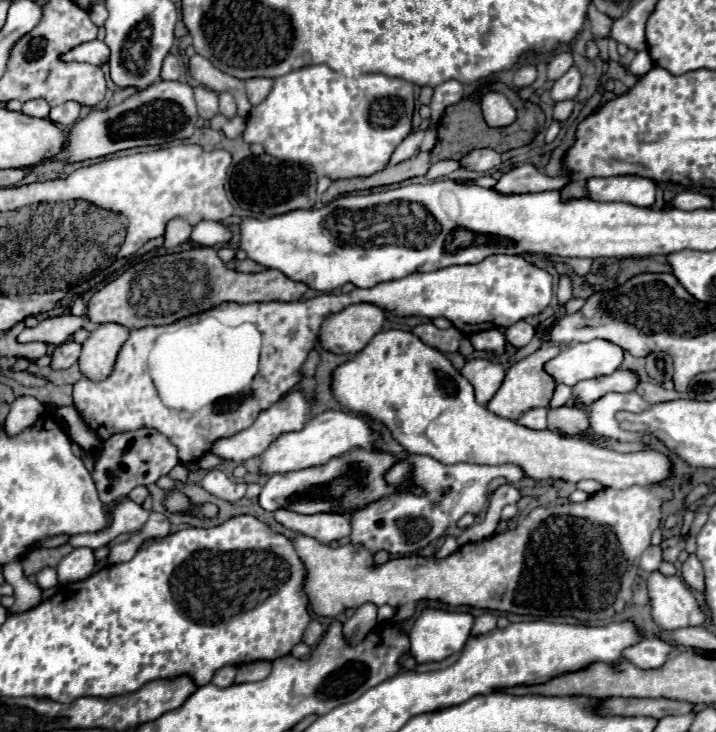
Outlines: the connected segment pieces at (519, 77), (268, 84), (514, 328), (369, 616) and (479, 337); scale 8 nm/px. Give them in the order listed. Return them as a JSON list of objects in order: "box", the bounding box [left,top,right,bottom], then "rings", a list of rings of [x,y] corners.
[{"box":[514,63,536,89],"rings":[[[532,63],[522,65],[522,67],[514,73],[514,85],[520,87],[520,89],[532,85],[534,79],[536,79],[536,65],[532,65]]]},{"box":[246,77,272,105],"rings":[[[252,77],[246,81],[246,91],[248,91],[248,99],[252,105],[258,105],[260,101],[264,101],[264,97],[270,93],[272,89],[272,79],[268,77]]]},{"box":[506,321,534,349],"rings":[[[518,321],[506,329],[506,339],[516,349],[522,349],[524,345],[528,345],[532,335],[534,335],[534,327],[528,325],[526,321]]]},{"box":[342,603,376,645],"rings":[[[368,603],[356,609],[356,613],[344,623],[342,635],[350,645],[360,643],[376,627],[376,605]]]},{"box":[468,329,504,353],"rings":[[[488,329],[488,331],[480,331],[480,333],[472,333],[468,335],[468,341],[474,345],[474,349],[478,351],[494,351],[494,353],[502,353],[504,351],[504,337],[498,329]]]}]

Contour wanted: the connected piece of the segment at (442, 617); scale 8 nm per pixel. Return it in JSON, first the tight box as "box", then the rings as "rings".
{"box":[410,609,474,663],"rings":[[[426,609],[410,631],[410,655],[416,663],[444,661],[466,643],[472,625],[474,617],[470,613]]]}

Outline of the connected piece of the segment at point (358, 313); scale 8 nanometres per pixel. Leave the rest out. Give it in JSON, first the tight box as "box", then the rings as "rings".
{"box":[320,303,384,355],"rings":[[[356,303],[330,315],[320,329],[320,343],[336,355],[360,353],[382,331],[384,311],[372,303]]]}

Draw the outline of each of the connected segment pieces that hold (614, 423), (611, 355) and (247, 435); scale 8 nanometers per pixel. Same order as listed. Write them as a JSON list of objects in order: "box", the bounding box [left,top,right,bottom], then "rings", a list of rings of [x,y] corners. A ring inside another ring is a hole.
[{"box":[582,393,650,441],"rings":[[[606,393],[604,397],[596,399],[594,403],[582,407],[582,411],[588,417],[588,435],[604,437],[604,439],[616,439],[616,441],[642,441],[642,431],[624,431],[616,419],[618,411],[630,411],[630,413],[642,413],[650,407],[646,399],[642,399],[638,393]]]},{"box":[544,341,624,387],"rings":[[[610,341],[574,343],[544,365],[544,371],[556,381],[574,387],[582,379],[610,375],[622,365],[624,351]]]},{"box":[212,391,314,463],"rings":[[[290,391],[276,405],[272,405],[270,409],[260,413],[250,429],[246,429],[244,433],[236,433],[234,437],[226,437],[226,439],[216,441],[216,445],[212,447],[212,453],[222,457],[222,459],[236,461],[236,463],[242,463],[250,457],[258,457],[258,455],[264,453],[264,449],[268,449],[268,445],[272,441],[276,441],[276,437],[280,437],[280,433],[290,433],[290,431],[296,431],[296,429],[304,429],[312,407],[314,407],[314,399],[310,399],[308,395],[304,395],[300,391]]]}]

